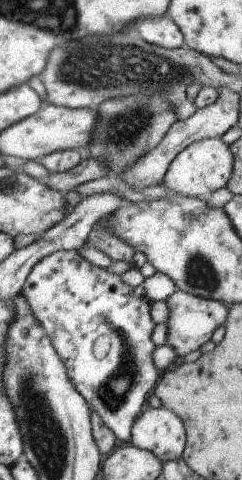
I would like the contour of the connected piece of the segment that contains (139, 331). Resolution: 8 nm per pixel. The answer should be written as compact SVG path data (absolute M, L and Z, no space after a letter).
M60 250L33 267L21 295L53 343L74 389L98 413L118 443L125 445L131 440L133 423L145 409L147 397L153 393L163 373L156 369L151 359L156 347L152 330L157 324L153 322L151 302L144 295L143 287L132 288L121 280L121 276L90 265L78 255L78 251Z

